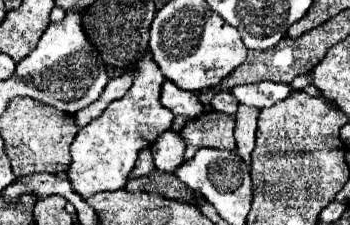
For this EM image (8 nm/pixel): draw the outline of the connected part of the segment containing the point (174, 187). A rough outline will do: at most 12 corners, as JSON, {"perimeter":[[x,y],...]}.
{"perimeter":[[154,169],[128,179],[128,191],[154,191],[194,203],[192,191],[174,173]]}

